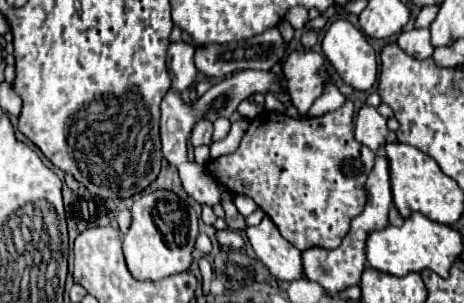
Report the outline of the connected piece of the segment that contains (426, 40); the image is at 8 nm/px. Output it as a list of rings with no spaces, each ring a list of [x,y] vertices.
[[[412,28],[412,30],[404,30],[400,36],[398,36],[398,44],[400,48],[414,56],[416,60],[424,60],[428,56],[432,56],[434,52],[434,46],[430,42],[430,36],[428,36],[430,30],[426,28]]]

